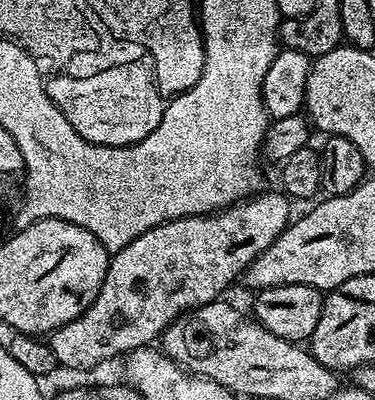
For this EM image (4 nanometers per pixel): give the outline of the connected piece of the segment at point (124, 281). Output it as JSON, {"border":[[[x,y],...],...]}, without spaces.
{"border":[[[262,190],[260,193],[254,194],[252,197],[243,199],[239,203],[234,203],[232,207],[225,207],[222,211],[216,212],[212,215],[192,215],[191,217],[183,217],[175,221],[167,221],[155,225],[155,229],[147,229],[147,233],[143,233],[139,237],[135,237],[135,241],[131,241],[123,249],[112,252],[109,268],[103,277],[103,285],[99,289],[99,297],[87,308],[79,317],[75,317],[75,321],[71,321],[67,325],[63,325],[59,329],[49,332],[47,342],[51,353],[55,353],[58,364],[62,368],[70,367],[73,371],[89,371],[92,367],[97,367],[100,363],[105,363],[108,359],[124,357],[130,351],[139,349],[140,347],[148,347],[154,341],[160,340],[161,334],[167,330],[175,320],[184,315],[187,311],[193,311],[196,307],[202,307],[208,303],[218,302],[222,298],[221,295],[233,282],[240,280],[244,276],[245,271],[251,265],[251,261],[255,261],[255,257],[259,257],[259,253],[263,253],[269,246],[274,243],[284,232],[285,228],[291,222],[291,214],[289,215],[290,200],[286,198],[280,190],[268,191]]]}

